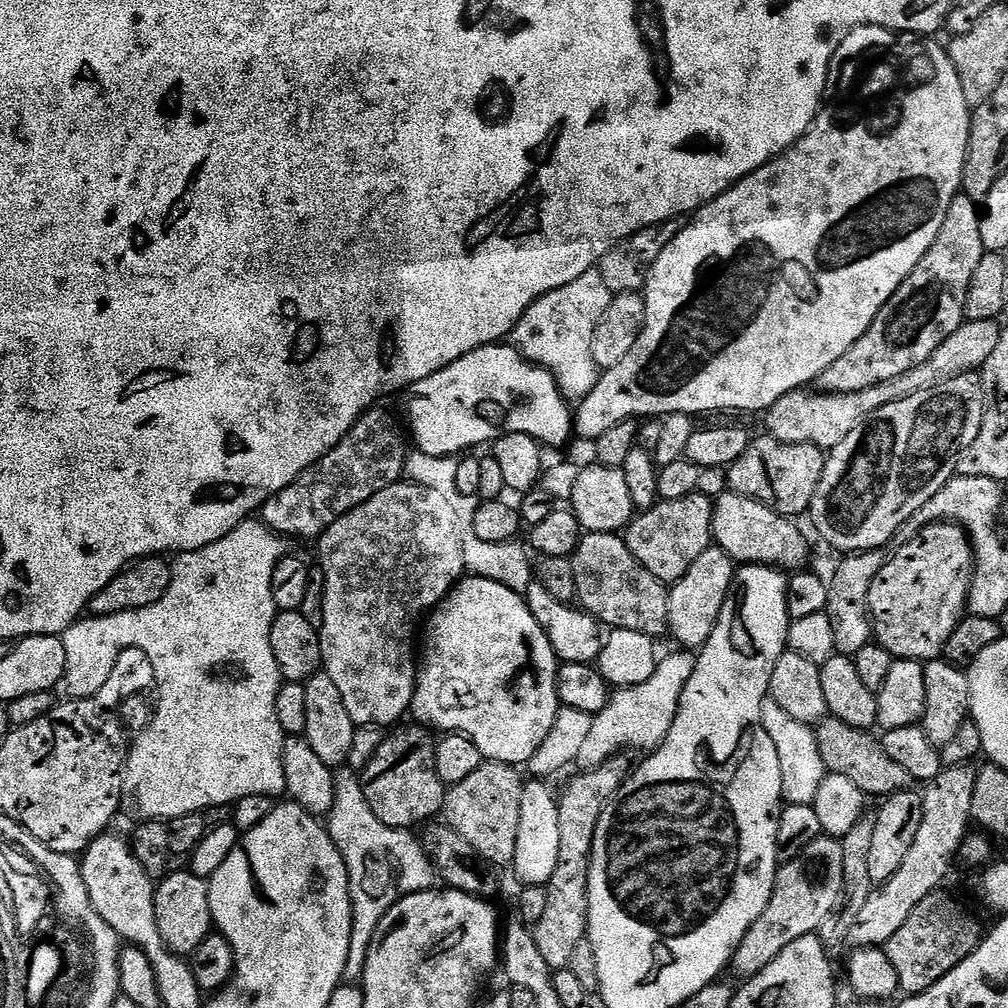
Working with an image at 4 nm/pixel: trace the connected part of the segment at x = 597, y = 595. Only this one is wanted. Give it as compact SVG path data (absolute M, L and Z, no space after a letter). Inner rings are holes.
M584 532L581 535L576 551L570 557L572 585L576 587L576 600L579 607L595 620L600 621L605 629L634 630L659 638L668 632L668 594L669 589L664 581L654 578L648 570L630 554L628 543L623 535L614 532Z

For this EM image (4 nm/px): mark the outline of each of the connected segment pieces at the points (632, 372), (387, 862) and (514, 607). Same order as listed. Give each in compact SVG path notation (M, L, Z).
M940 50L932 56L932 72L933 76L925 82L921 88L916 88L913 92L908 92L904 96L904 105L900 108L900 121L896 124L896 129L889 136L878 134L876 136L864 136L864 132L836 132L832 128L832 124L826 123L824 120L815 120L808 133L800 139L797 144L786 149L781 156L777 156L775 160L770 161L766 166L762 166L758 170L754 170L746 178L739 180L734 187L726 190L718 198L714 198L710 203L699 209L685 223L682 234L678 234L678 238L674 238L674 242L670 242L670 246L666 246L666 250L662 250L662 254L658 254L658 258L647 269L646 279L642 289L644 297L644 329L638 334L638 338L634 342L634 346L630 349L630 354L626 354L626 358L622 358L622 362L618 362L618 366L613 368L603 369L599 373L596 384L590 390L590 394L586 394L583 400L579 401L574 408L574 432L577 437L581 436L584 440L595 442L602 438L602 434L611 427L624 424L628 421L635 421L637 418L663 418L670 414L678 414L685 412L688 416L695 417L696 412L757 412L763 413L774 402L778 402L778 398L782 398L786 394L803 389L811 382L819 381L820 375L830 367L834 362L838 362L838 358L842 358L842 354L846 354L846 350L850 350L850 346L854 346L854 342L858 342L858 338L862 338L862 334L866 334L866 330L870 326L870 322L874 322L874 318L878 314L878 310L882 310L882 306L894 294L894 290L898 290L898 286L902 286L904 279L909 276L914 270L914 266L918 266L918 262L922 262L922 258L926 254L926 250L930 250L930 246L934 246L934 238L938 238L938 230L942 230L942 222L946 222L946 210L950 210L950 202L954 202L954 198L961 195L962 185L964 183L964 167L968 161L968 143L970 142L970 130L972 129L972 113L973 105L969 104L966 94L962 90L962 78L958 78L958 70L954 66L954 62L948 57L947 51Z
M344 766L335 773L336 798L326 827L337 850L342 854L348 871L348 885L352 899L352 937L350 954L344 967L344 980L356 982L363 977L364 963L374 934L382 918L404 896L427 892L433 887L434 869L424 852L423 843L412 837L411 831L386 826L370 810L361 777Z
M468 574L435 608L431 609L427 620L428 633L424 636L424 648L422 644L422 655L418 660L416 692L412 695L410 709L415 723L427 726L432 730L441 728L439 731L444 734L469 736L474 742L474 746L478 746L478 750L484 755L485 761L513 766L527 765L529 758L538 750L538 746L542 746L542 742L546 742L546 734L550 734L550 726L554 726L554 718L560 713L562 707L556 685L558 661L542 626L538 626L538 622L534 622L534 614L530 614L527 599L521 593L502 586L502 582L494 582L490 578Z

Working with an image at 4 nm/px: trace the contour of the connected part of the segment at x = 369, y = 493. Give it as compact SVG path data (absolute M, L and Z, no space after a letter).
M373 406L363 412L360 421L350 429L346 438L342 438L342 442L338 442L338 446L318 458L318 462L298 474L286 490L272 496L264 504L262 522L266 527L288 538L297 536L300 540L315 541L324 535L331 524L338 522L338 518L362 506L362 502L374 498L374 494L401 483L410 448L395 418L380 407L384 406Z

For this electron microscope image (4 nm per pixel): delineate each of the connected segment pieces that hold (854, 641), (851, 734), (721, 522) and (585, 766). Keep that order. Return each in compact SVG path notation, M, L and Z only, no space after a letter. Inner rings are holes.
M887 547L875 548L869 552L858 552L843 557L838 574L828 584L827 615L834 632L834 648L841 656L856 657L862 646L873 643L872 618L868 614L870 582L886 566L890 552Z
M831 718L821 720L815 725L814 731L818 754L822 754L825 769L831 774L842 774L842 778L850 778L850 782L854 782L854 786L858 786L858 790L862 790L865 797L887 798L913 787L911 774L900 763L890 759L883 743L877 737L875 740L871 731L846 726L846 722Z
M731 490L724 491L714 500L712 509L712 539L737 565L762 564L777 570L800 570L809 563L809 547L789 517L778 514L770 506L754 498L746 498Z
M676 650L676 653L664 657L657 663L655 672L640 684L617 689L608 699L608 704L593 717L589 737L578 750L575 765L581 771L588 771L608 763L613 756L623 753L624 748L652 752L660 746L669 734L677 710L680 708L680 696L686 682L694 674L697 655L690 650Z

